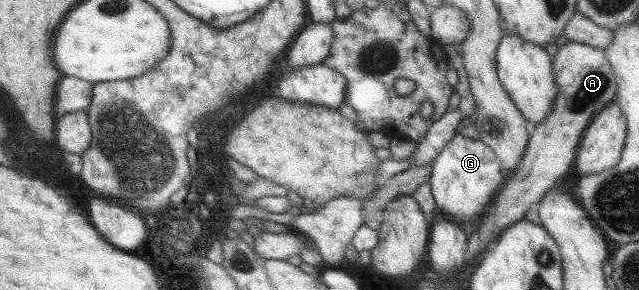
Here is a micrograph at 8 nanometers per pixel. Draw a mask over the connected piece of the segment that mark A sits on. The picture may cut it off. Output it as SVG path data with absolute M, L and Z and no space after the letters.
M568 42L561 48L553 49L552 54L554 78L557 80L558 85L558 99L554 110L551 111L545 121L531 128L529 145L526 153L523 154L522 161L519 162L518 169L507 179L507 184L503 186L499 198L496 199L494 205L490 207L490 210L481 221L479 230L481 242L478 246L469 248L468 267L471 259L477 257L477 254L483 253L493 239L500 239L505 229L511 227L515 222L523 220L527 210L531 206L537 207L543 196L562 181L566 173L569 173L574 159L576 159L582 135L586 132L588 125L593 122L595 115L600 113L603 107L607 107L608 103L616 101L616 78L611 65L607 61L604 49L583 45L583 43Z

